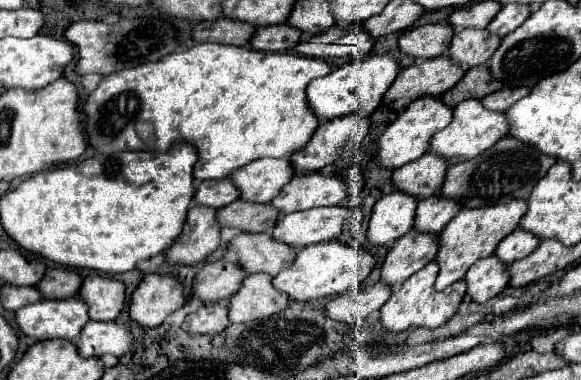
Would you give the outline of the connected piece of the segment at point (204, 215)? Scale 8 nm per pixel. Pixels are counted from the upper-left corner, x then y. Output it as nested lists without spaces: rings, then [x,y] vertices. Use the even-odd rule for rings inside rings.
[[[193,206],[187,214],[187,222],[183,226],[181,236],[165,250],[165,260],[169,264],[183,264],[183,266],[193,266],[203,262],[219,244],[219,224],[215,222],[215,210],[205,208],[205,206]]]

